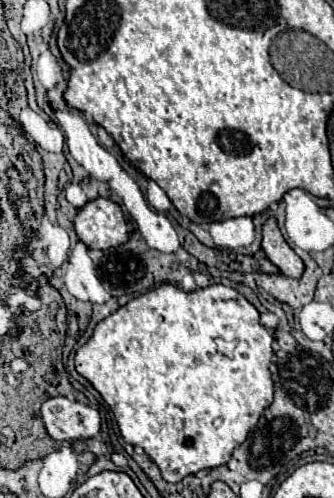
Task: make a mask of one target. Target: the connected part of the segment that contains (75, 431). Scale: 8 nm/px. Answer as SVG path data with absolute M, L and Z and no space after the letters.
M65 396L45 400L41 406L41 418L49 436L59 442L93 438L99 434L101 426L97 410Z

